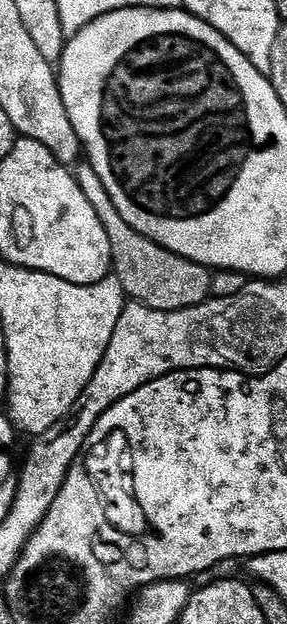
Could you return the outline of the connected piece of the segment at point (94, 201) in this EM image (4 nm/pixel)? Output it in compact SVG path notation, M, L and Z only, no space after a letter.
M79 161L73 175L80 184L80 192L88 196L88 204L96 208L96 216L100 216L104 232L108 232L108 244L112 249L111 269L129 299L139 301L156 311L182 311L184 308L199 306L209 299L213 275L207 267L168 252L163 246L131 228L128 220L120 216L116 204L112 204L112 196L108 196L100 176L96 176L89 161Z

